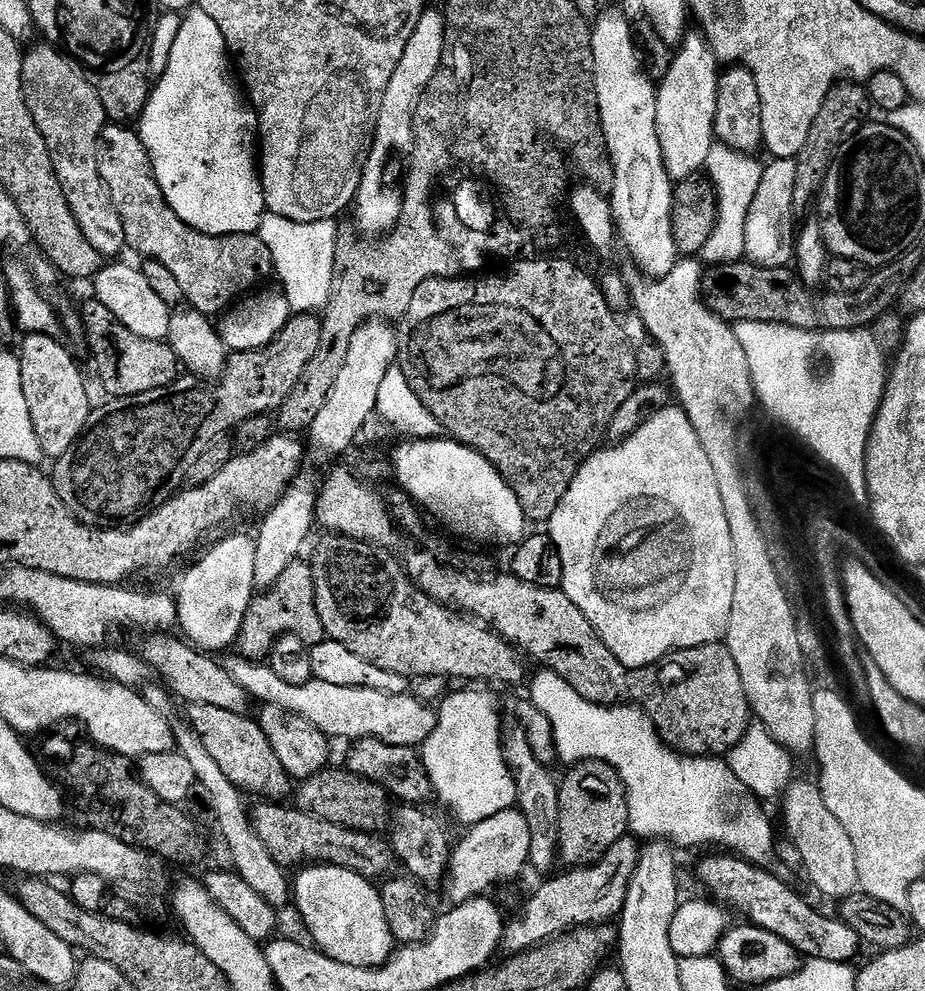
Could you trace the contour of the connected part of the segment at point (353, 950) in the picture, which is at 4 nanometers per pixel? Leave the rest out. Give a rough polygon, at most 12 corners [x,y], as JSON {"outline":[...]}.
{"outline":[[333,864],[294,876],[311,943],[346,966],[392,957],[381,889]]}

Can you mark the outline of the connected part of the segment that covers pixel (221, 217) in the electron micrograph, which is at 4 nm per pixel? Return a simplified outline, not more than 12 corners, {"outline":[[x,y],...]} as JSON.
{"outline":[[181,19],[138,120],[166,202],[259,233],[258,117],[218,24]]}

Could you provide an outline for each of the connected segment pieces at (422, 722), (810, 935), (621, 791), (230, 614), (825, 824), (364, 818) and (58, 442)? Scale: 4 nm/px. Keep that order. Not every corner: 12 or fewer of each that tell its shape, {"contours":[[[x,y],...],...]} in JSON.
{"contours":[[[239,654],[220,665],[255,701],[334,740],[418,748],[437,713],[412,697],[290,686]],[[735,854],[696,868],[717,905],[790,942],[849,965],[862,941],[795,887]],[[606,761],[558,784],[558,856],[595,864],[629,831],[627,790]],[[230,536],[180,580],[176,619],[205,654],[237,643],[256,542]],[[815,783],[783,793],[784,824],[815,888],[859,889],[850,834]],[[325,770],[295,789],[299,811],[383,833],[384,789]],[[48,334],[23,337],[22,394],[45,457],[89,427],[88,388]]]}

